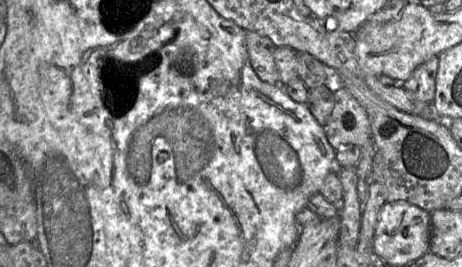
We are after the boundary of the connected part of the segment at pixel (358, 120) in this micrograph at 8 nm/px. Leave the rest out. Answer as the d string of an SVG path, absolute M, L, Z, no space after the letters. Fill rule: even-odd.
M342 86L333 96L334 108L323 126L330 145L338 151L347 145L361 147L367 140L372 140L367 112L349 90Z

